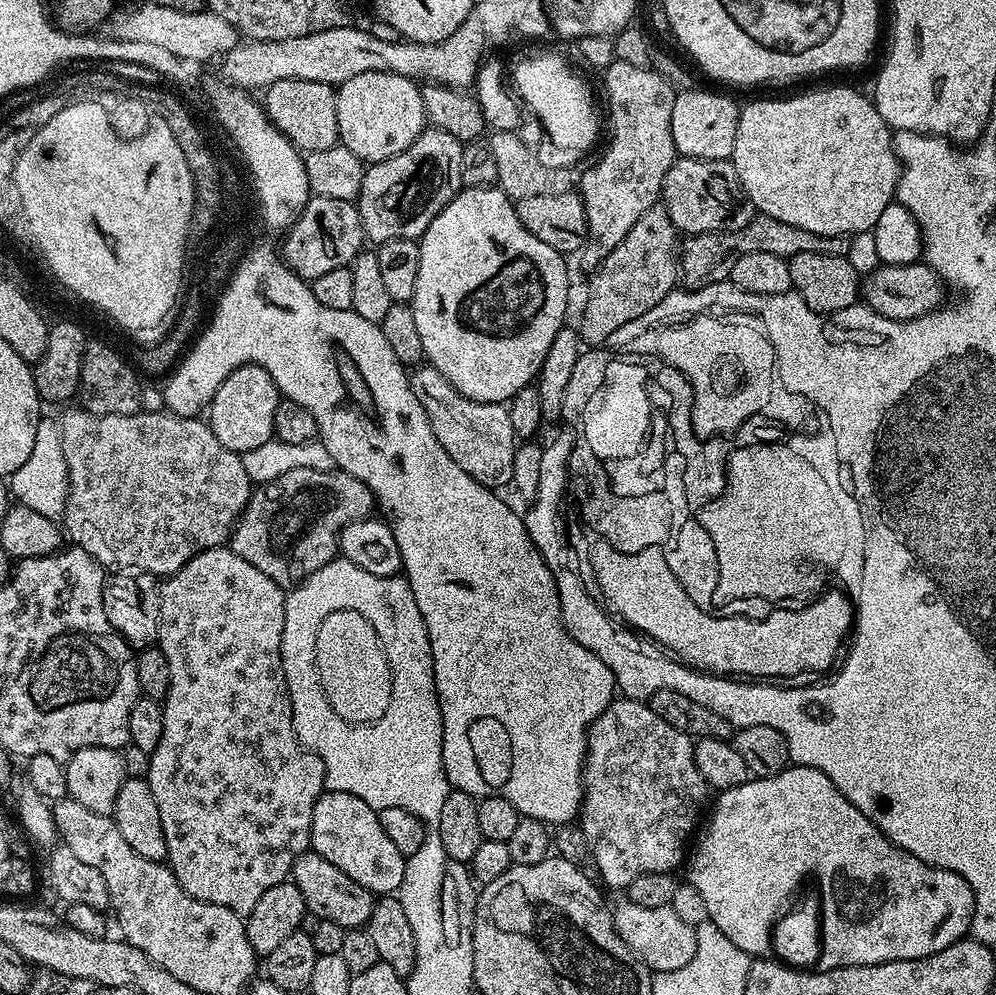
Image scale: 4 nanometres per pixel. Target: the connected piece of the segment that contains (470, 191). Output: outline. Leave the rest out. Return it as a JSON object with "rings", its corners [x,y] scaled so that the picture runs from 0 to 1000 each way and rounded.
{"rings":[[[491,187],[488,189],[466,189],[458,194],[456,200],[448,206],[436,219],[436,223],[432,223],[432,227],[427,231],[426,236],[420,242],[422,246],[422,258],[420,259],[420,287],[416,287],[416,295],[412,303],[416,312],[416,325],[420,327],[420,337],[424,340],[424,352],[426,353],[426,362],[433,369],[440,372],[440,376],[444,376],[444,380],[448,380],[448,384],[452,384],[452,388],[456,388],[456,392],[460,392],[460,396],[464,396],[473,402],[479,402],[482,406],[506,406],[514,401],[514,398],[520,396],[525,389],[533,387],[539,381],[545,361],[548,360],[548,352],[552,352],[552,344],[556,344],[556,336],[560,336],[562,330],[567,329],[568,322],[566,317],[570,314],[570,269],[566,266],[567,258],[560,251],[556,251],[556,247],[548,247],[548,243],[544,243],[541,239],[536,239],[536,235],[532,235],[532,231],[528,231],[528,227],[524,227],[524,223],[520,223],[520,215],[514,198],[507,195],[501,187]]]}

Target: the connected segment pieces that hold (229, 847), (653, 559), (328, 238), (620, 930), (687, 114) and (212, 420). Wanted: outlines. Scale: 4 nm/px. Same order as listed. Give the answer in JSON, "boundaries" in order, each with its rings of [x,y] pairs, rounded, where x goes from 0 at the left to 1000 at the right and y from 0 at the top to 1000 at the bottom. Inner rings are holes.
{"boundaries":[[[[222,549],[203,553],[183,573],[168,580],[160,588],[161,593],[161,637],[159,649],[163,657],[167,657],[167,665],[171,665],[171,693],[165,698],[165,721],[163,722],[163,746],[149,761],[148,786],[155,798],[155,806],[159,806],[159,818],[163,821],[163,834],[167,838],[167,854],[170,872],[179,882],[183,894],[197,905],[215,911],[227,911],[235,915],[243,923],[248,923],[251,915],[259,908],[259,903],[271,894],[271,890],[279,890],[290,883],[293,867],[303,857],[310,855],[313,846],[313,819],[315,806],[319,806],[321,797],[326,795],[325,771],[323,762],[302,748],[293,729],[293,711],[291,697],[287,689],[287,681],[283,677],[283,633],[287,621],[285,608],[286,592],[275,585],[275,581],[267,581],[259,569],[251,569],[247,561],[233,555],[232,550]]],[[[603,541],[600,546],[594,547],[593,556],[594,567],[597,568],[599,578],[602,579],[602,585],[606,588],[605,606],[610,606],[620,618],[627,619],[628,625],[633,630],[640,631],[643,635],[648,635],[653,642],[660,643],[665,650],[672,651],[675,655],[680,655],[685,662],[692,663],[693,666],[700,667],[703,671],[712,671],[715,675],[740,675],[743,679],[803,679],[806,675],[827,675],[838,665],[839,658],[842,657],[843,650],[846,649],[847,642],[850,641],[851,634],[855,631],[855,607],[850,603],[852,600],[846,594],[843,594],[844,596],[828,594],[826,597],[820,598],[814,605],[811,605],[816,605],[816,607],[811,607],[808,611],[799,611],[803,609],[780,610],[783,612],[780,615],[773,616],[768,623],[754,623],[751,619],[714,619],[716,617],[714,614],[697,609],[693,597],[689,597],[689,593],[685,593],[685,585],[681,585],[681,581],[677,581],[676,575],[673,574],[673,569],[669,569],[666,550],[643,552],[637,556],[624,556],[612,544]]],[[[310,198],[303,215],[286,234],[282,260],[293,273],[312,283],[320,276],[348,269],[366,248],[367,238],[361,222],[361,210],[352,201]]],[[[628,904],[622,910],[617,910],[614,913],[614,926],[618,932],[618,938],[624,943],[624,947],[629,947],[629,951],[633,956],[638,961],[643,962],[643,966],[656,978],[681,975],[683,972],[689,971],[689,967],[693,967],[693,963],[697,963],[697,957],[699,955],[698,932],[689,927],[685,927],[685,923],[681,923],[681,919],[677,919],[674,911],[670,913],[637,911],[637,907]]],[[[680,91],[677,115],[673,119],[680,154],[683,157],[702,157],[709,161],[734,161],[743,116],[744,106],[739,106],[733,97],[726,96],[723,92]]],[[[248,366],[231,376],[215,396],[207,411],[207,425],[213,431],[215,440],[227,448],[227,452],[242,456],[256,452],[258,448],[267,448],[275,441],[275,412],[279,412],[282,401],[279,388],[267,372],[258,366]]]]}

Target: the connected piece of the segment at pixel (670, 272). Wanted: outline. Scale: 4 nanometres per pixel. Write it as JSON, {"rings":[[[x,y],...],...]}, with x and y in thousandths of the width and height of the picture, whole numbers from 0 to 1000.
{"rings":[[[666,204],[653,207],[653,211],[633,227],[633,235],[629,235],[629,239],[597,266],[595,273],[598,274],[590,285],[586,315],[580,325],[582,340],[587,347],[609,347],[616,332],[649,316],[649,312],[654,312],[669,299],[669,295],[677,292],[681,285],[681,257],[677,252],[680,245],[679,228],[673,223],[673,215],[669,215]]]}

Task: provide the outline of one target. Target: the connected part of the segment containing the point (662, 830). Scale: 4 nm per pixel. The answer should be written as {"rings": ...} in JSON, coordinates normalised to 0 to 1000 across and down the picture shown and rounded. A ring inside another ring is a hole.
{"rings":[[[615,703],[614,707],[608,710],[608,714],[604,714],[604,718],[600,718],[600,722],[590,729],[590,753],[586,759],[586,778],[584,781],[586,786],[586,807],[582,810],[580,831],[586,837],[590,847],[590,859],[593,867],[595,869],[598,867],[599,877],[597,876],[597,879],[599,881],[602,879],[612,891],[627,894],[630,893],[633,886],[637,886],[637,882],[641,882],[641,878],[678,877],[682,868],[684,871],[685,861],[692,851],[691,839],[698,834],[699,823],[703,820],[703,811],[706,810],[707,803],[713,799],[711,788],[705,782],[705,778],[697,766],[698,753],[699,749],[696,741],[685,738],[685,734],[677,734],[677,730],[673,730],[673,726],[665,726],[665,722],[661,722],[661,718],[657,718],[655,711],[645,704]]]}

